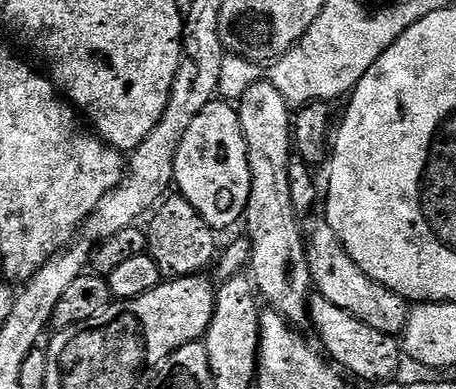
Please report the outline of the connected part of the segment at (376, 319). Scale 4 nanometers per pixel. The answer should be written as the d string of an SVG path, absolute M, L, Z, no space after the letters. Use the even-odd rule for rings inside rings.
M326 219L311 220L308 224L306 221L305 243L314 291L320 292L326 300L333 302L333 306L338 306L341 310L345 310L345 314L353 314L353 318L365 322L365 326L373 326L373 330L381 330L381 334L398 337L402 333L403 328L407 324L408 301L397 295L393 290L381 286L381 282L371 280L369 274L365 274L365 270L361 270L361 266L357 266L357 262L353 262L353 258L345 250L343 243L337 238L333 226L329 226Z

